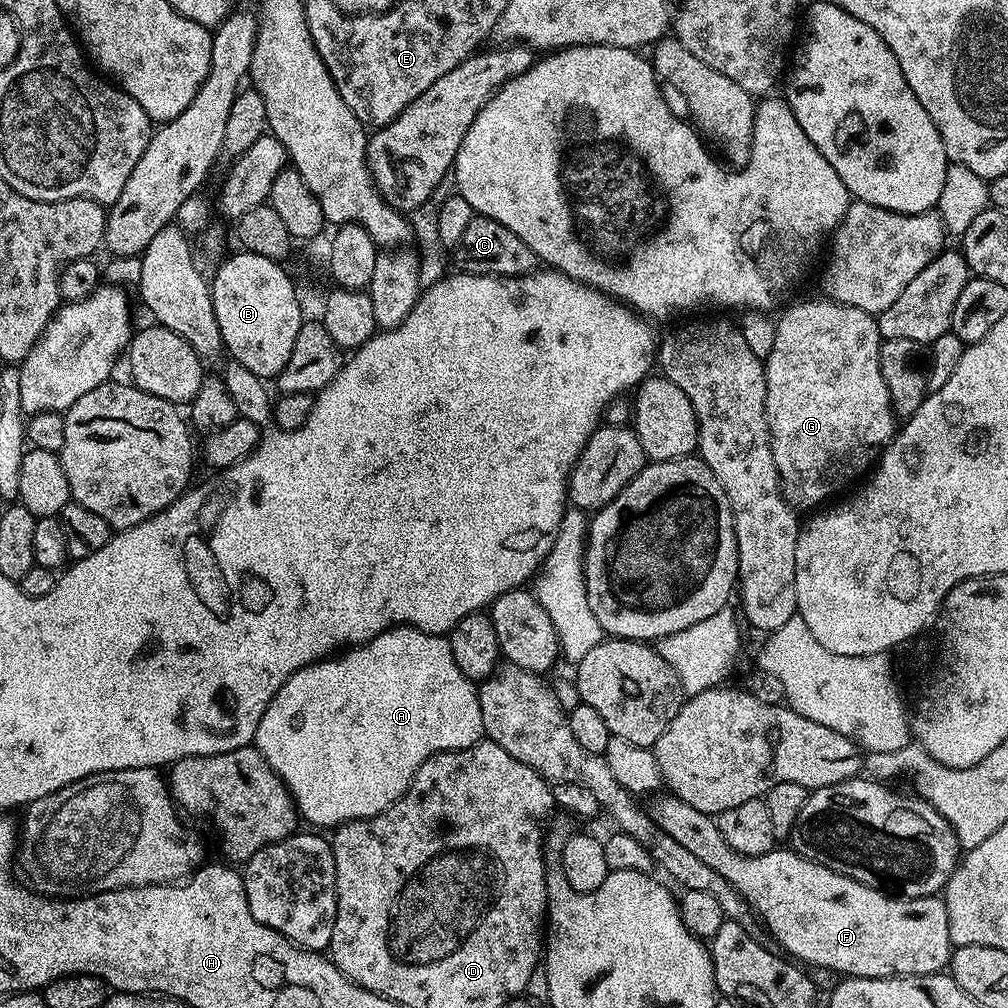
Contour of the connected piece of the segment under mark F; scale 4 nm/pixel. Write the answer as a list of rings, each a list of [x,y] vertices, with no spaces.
[[[673,794],[666,796],[650,808],[655,825],[715,873],[722,875],[749,909],[760,915],[769,934],[785,948],[783,951],[793,961],[804,966],[813,964],[816,968],[829,968],[832,972],[841,972],[839,975],[844,978],[861,976],[863,980],[880,980],[883,976],[935,976],[949,967],[954,945],[943,899],[936,896],[897,898],[878,888],[868,888],[862,882],[854,882],[783,846],[777,846],[761,856],[743,856],[731,848],[726,838],[722,838],[713,817],[702,810],[694,810],[694,806],[682,802]]]

